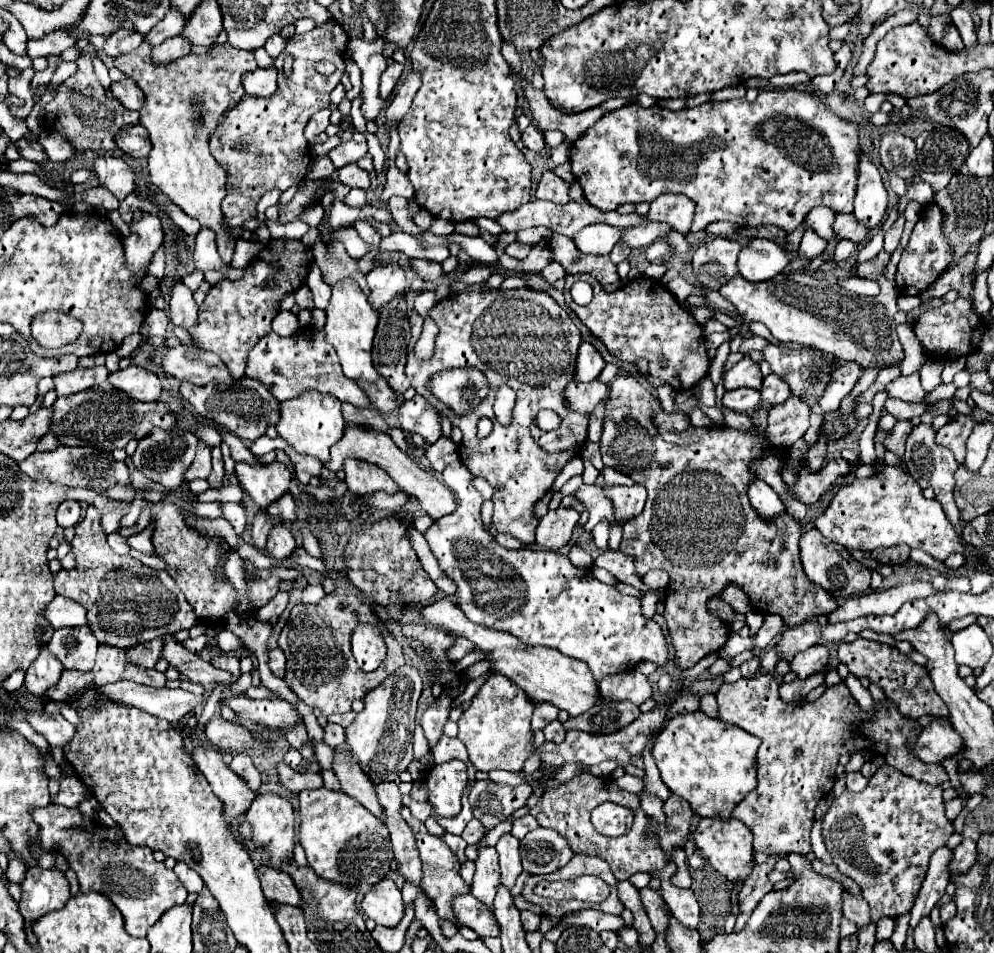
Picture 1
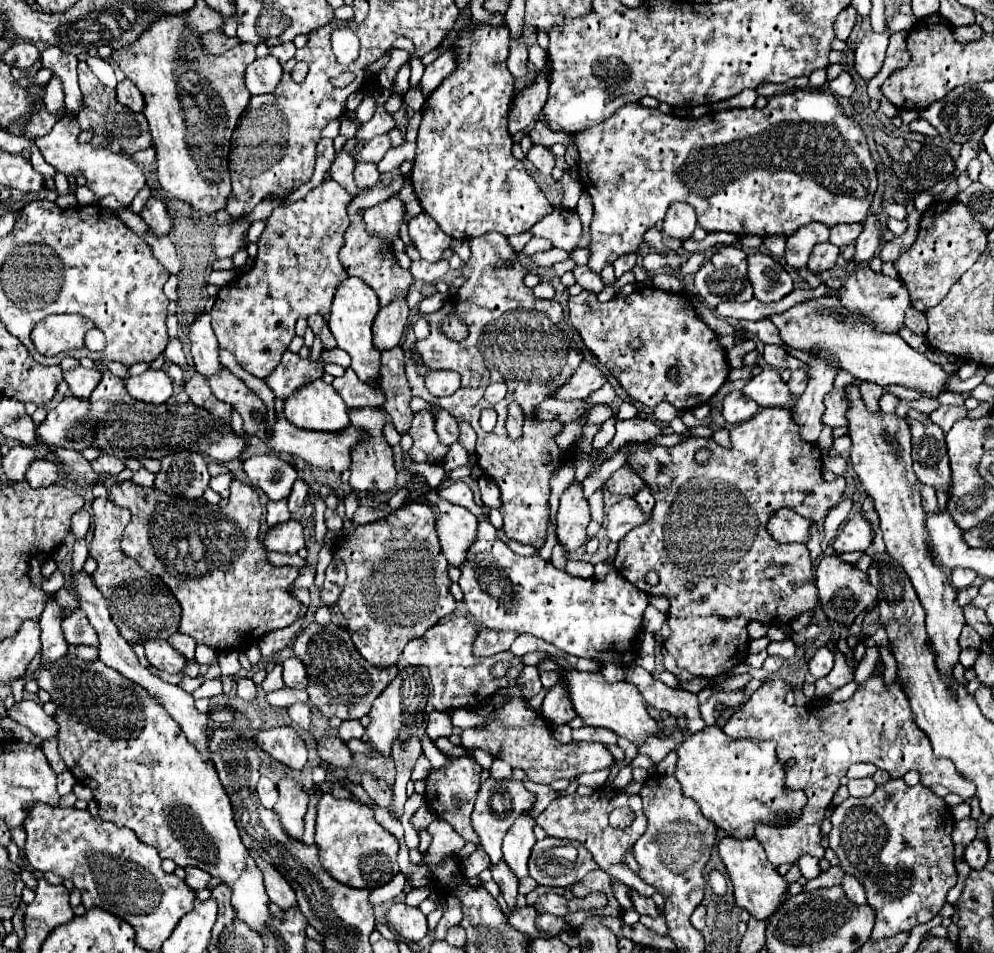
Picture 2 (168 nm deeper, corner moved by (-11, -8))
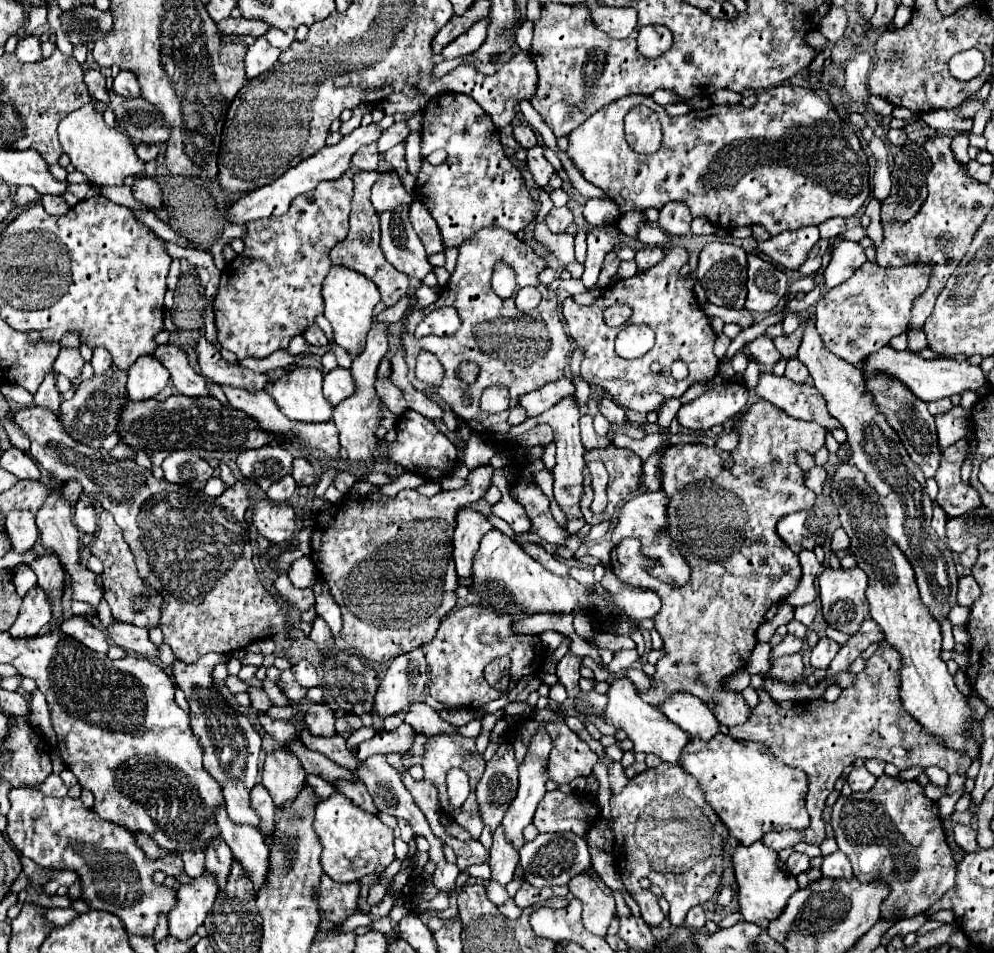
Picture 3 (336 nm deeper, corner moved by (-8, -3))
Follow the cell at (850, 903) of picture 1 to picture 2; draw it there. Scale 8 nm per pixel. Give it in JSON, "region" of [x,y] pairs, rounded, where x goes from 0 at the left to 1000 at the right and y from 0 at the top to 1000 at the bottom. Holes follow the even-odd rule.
{"region":[[[851,917],[849,923],[847,923],[847,932],[849,932],[849,936],[851,936],[851,940],[857,949],[861,949],[861,951],[871,951],[873,949],[871,946],[871,936],[867,934],[867,928],[859,919]]]}

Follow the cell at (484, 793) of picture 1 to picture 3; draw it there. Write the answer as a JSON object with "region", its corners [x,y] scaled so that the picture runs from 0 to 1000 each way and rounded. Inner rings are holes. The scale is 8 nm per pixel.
{"region":[[[502,782],[498,794],[490,801],[490,807],[480,824],[480,841],[486,864],[496,872],[504,864],[510,847],[520,832],[520,799],[516,782]]]}

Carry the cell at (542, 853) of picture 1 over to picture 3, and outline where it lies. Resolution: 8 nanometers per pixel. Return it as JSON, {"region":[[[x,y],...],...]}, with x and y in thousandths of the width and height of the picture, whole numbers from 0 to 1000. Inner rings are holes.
{"region":[[[574,872],[568,874],[544,874],[536,882],[522,891],[524,910],[528,914],[528,924],[538,931],[558,931],[570,929],[574,920],[587,916],[595,908],[595,897],[591,893],[591,882]]]}

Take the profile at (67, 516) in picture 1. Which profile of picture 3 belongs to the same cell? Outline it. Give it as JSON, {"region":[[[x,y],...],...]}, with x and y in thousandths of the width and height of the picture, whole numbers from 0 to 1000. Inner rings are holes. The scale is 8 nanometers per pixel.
{"region":[[[79,524],[75,528],[75,551],[84,559],[96,559],[98,555],[98,534],[90,524]]]}

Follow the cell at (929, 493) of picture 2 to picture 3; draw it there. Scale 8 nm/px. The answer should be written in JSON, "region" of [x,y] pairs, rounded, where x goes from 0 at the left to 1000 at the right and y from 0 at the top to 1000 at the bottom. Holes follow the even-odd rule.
{"region":[[[941,530],[941,534],[939,534],[939,555],[943,557],[945,563],[951,563],[951,549],[953,549],[953,540],[949,538],[949,534],[945,530]]]}

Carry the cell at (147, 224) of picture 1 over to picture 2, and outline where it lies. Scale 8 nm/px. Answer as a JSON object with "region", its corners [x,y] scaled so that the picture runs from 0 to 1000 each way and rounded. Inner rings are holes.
{"region":[[[151,208],[149,214],[145,216],[145,220],[141,222],[143,231],[149,235],[151,243],[157,248],[157,250],[163,250],[163,248],[169,248],[171,239],[173,239],[173,233],[171,233],[171,227],[167,222],[167,216],[165,212],[157,210],[157,208]]]}

